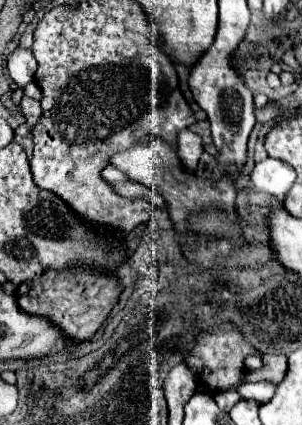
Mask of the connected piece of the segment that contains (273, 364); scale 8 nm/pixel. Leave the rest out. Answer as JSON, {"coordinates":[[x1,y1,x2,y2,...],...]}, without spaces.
{"coordinates":[[262,355,264,367,260,371,246,371,246,381,272,381,280,383,286,375,286,357,284,355]]}

